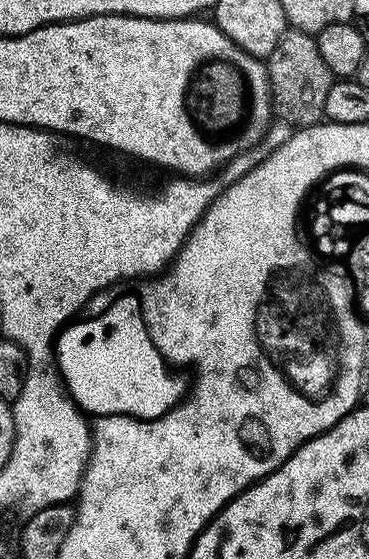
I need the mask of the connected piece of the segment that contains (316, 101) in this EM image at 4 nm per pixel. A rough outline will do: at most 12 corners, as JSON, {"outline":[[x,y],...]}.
{"outline":[[284,31],[265,62],[274,114],[324,118],[331,70],[315,36]]}

